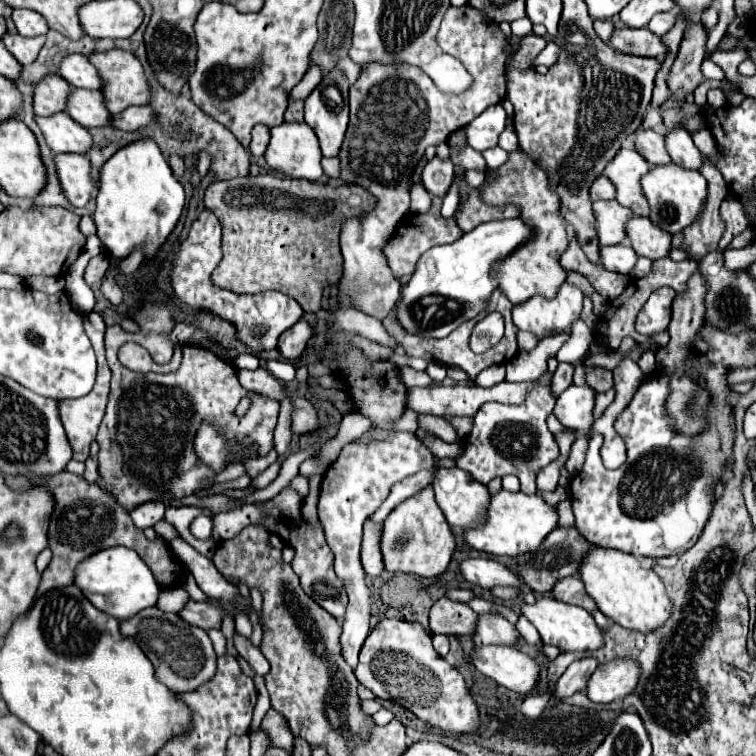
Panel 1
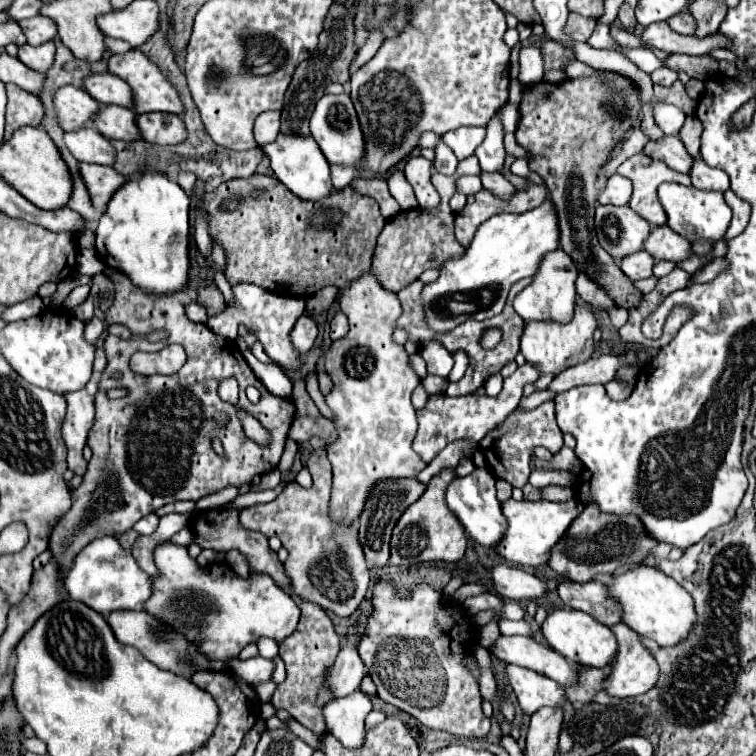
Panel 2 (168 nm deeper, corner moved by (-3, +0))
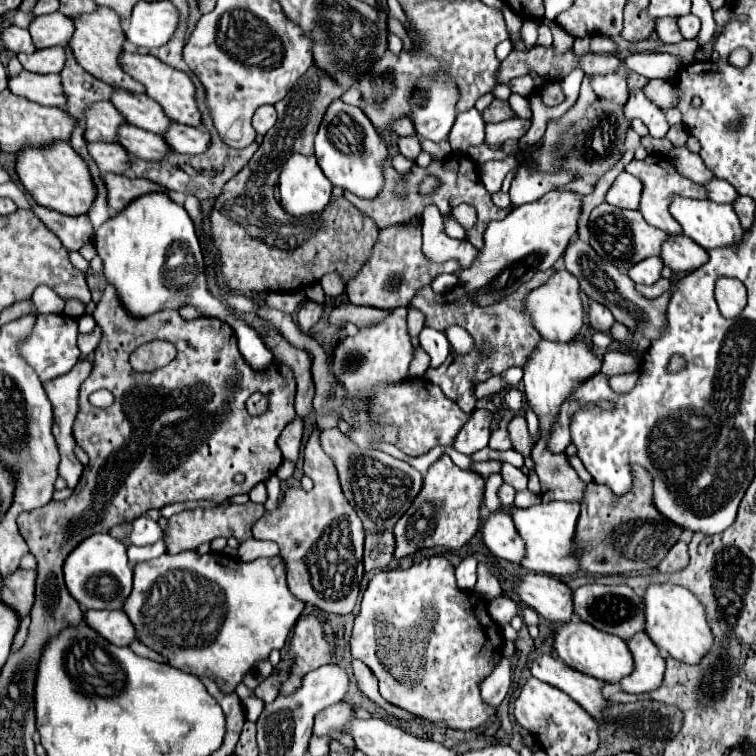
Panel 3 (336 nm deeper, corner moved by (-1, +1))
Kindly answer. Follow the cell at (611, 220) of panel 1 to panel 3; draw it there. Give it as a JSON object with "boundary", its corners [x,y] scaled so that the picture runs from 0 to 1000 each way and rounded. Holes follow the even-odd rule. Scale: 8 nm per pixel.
{"boundary":[[[794,270],[780,283],[780,325],[791,339],[796,339],[796,344],[812,349],[820,360],[828,360],[860,339],[870,339],[881,315],[884,310],[860,299],[844,278],[823,278],[807,270]]]}

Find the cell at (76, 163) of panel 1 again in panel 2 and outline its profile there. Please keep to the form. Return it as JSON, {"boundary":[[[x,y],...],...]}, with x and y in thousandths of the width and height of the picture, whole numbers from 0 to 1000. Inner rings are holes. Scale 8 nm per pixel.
{"boundary":[[[106,216],[106,231],[127,276],[138,276],[148,255],[167,239],[148,221],[124,216]]]}

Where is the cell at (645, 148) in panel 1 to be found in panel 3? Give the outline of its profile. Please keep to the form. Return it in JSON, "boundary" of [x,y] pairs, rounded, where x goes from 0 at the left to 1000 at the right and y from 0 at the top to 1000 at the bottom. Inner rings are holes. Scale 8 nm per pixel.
{"boundary":[[[907,193],[892,196],[892,198],[886,201],[886,206],[889,206],[889,214],[892,214],[894,225],[897,225],[902,233],[907,233],[910,238],[931,246],[934,241],[939,241],[939,238],[944,235],[944,230],[942,230],[942,228],[934,222],[934,217],[929,214],[926,204],[915,204]]]}

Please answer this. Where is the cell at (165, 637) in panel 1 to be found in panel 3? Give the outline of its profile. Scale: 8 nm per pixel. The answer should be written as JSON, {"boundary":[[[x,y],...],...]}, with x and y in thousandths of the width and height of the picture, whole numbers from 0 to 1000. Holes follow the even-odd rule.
{"boundary":[[[114,807],[111,823],[153,854],[169,854],[180,847],[177,831],[163,807]]]}

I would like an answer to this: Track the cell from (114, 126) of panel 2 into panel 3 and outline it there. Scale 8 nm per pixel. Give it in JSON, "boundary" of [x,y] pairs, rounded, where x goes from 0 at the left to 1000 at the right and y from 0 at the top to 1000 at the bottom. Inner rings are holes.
{"boundary":[[[164,164],[156,172],[156,188],[180,209],[188,209],[196,214],[201,214],[201,212],[214,214],[214,209],[225,204],[225,193],[220,190],[220,185],[214,180],[193,175],[175,164]]]}

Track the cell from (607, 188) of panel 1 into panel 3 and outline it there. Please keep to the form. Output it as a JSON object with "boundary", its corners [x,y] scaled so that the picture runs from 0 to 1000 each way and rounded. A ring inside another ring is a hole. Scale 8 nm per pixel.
{"boundary":[[[823,228],[815,241],[810,243],[810,249],[802,257],[802,267],[815,272],[815,275],[833,275],[833,278],[844,278],[847,270],[847,259],[849,259],[849,241],[831,230]]]}

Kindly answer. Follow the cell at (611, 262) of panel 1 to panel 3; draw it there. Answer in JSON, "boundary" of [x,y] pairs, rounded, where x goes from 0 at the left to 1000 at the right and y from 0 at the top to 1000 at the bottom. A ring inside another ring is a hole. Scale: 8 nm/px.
{"boundary":[[[865,339],[860,344],[849,344],[847,349],[839,349],[839,354],[831,357],[831,365],[841,373],[841,376],[865,376],[868,370],[876,368],[876,354],[878,354],[878,347]]]}

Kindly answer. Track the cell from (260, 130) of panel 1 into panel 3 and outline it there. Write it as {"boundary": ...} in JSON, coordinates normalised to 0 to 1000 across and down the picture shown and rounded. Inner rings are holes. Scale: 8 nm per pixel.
{"boundary":[[[344,140],[333,156],[333,167],[336,172],[349,180],[360,167],[365,164],[365,146],[362,140]]]}

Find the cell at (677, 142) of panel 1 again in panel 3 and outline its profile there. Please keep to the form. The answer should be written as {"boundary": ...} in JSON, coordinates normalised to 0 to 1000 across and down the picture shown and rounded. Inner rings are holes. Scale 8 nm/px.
{"boundary":[[[944,235],[942,241],[937,241],[934,251],[937,251],[937,262],[950,270],[968,270],[976,262],[976,254],[971,251],[971,246],[966,246],[960,238],[952,238],[952,235]]]}

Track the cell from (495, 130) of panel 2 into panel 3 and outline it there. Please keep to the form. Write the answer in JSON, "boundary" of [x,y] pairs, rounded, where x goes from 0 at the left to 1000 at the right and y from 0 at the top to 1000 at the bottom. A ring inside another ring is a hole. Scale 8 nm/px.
{"boundary":[[[669,209],[669,212],[648,212],[648,214],[640,214],[632,220],[632,228],[638,233],[638,241],[643,246],[643,251],[648,257],[659,254],[661,246],[664,246],[664,238],[669,235],[669,230],[675,225],[683,222],[683,212],[677,209]]]}

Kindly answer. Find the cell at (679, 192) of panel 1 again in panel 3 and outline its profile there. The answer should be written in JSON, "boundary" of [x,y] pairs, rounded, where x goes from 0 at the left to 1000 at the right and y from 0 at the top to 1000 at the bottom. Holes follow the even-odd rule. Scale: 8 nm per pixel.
{"boundary":[[[892,259],[889,270],[886,270],[886,280],[902,299],[905,310],[934,331],[974,325],[984,312],[984,302],[966,270],[944,270],[942,265],[913,265],[913,262],[902,262],[902,259]]]}

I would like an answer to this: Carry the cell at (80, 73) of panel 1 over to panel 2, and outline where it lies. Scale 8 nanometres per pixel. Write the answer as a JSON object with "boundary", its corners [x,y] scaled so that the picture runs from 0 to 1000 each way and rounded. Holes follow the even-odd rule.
{"boundary":[[[119,97],[111,102],[111,118],[130,134],[130,136],[148,136],[172,142],[175,136],[175,120],[169,118],[169,110],[156,104],[146,97]]]}

